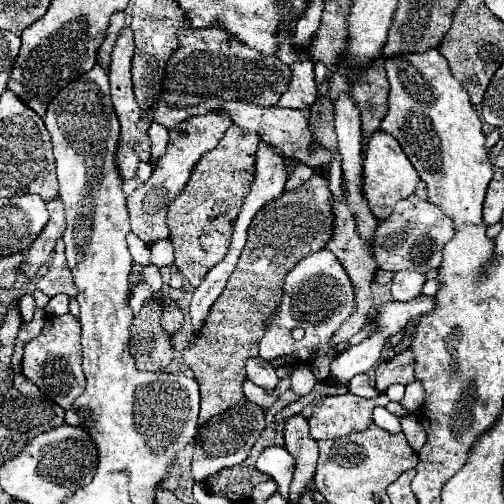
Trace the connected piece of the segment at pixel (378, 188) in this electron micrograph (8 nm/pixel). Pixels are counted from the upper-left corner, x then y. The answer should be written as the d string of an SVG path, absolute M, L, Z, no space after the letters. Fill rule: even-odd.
M384 131L372 133L364 153L364 193L368 197L370 209L376 215L376 219L384 221L394 211L394 205L398 201L408 199L414 193L418 183L420 177L414 171L410 159L404 155L402 147L396 143L396 139Z

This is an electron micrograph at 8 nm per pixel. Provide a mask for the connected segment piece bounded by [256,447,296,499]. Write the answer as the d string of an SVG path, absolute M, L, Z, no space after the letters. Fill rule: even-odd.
M268 447L262 451L262 455L256 461L256 469L262 473L268 473L276 481L278 491L284 499L288 499L294 467L296 467L296 461L284 447Z

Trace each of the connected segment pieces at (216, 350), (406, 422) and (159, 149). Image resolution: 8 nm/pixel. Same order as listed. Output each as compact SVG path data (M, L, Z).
M314 173L308 183L296 191L286 191L276 203L268 203L264 211L256 213L252 227L248 227L248 243L232 279L228 279L220 299L212 305L200 333L194 333L192 341L182 351L184 363L194 371L194 379L200 385L200 425L214 415L246 403L242 391L246 379L244 363L248 357L258 355L258 343L264 337L266 321L278 311L276 305L284 295L282 287L286 275L300 259L324 249L334 235L334 211L330 199L328 179Z
M408 413L408 415L400 417L400 423L402 423L402 429L404 429L404 435L408 437L408 443L410 443L416 451L420 451L422 445L426 443L426 431L424 431L424 427L420 425L420 421L416 419L416 415Z
M152 123L150 125L150 131L148 131L148 137L152 141L152 159L154 163L166 153L166 145L168 145L168 131L164 127L160 127L158 123Z

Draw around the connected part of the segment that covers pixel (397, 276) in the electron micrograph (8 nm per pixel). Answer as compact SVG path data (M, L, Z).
M400 271L394 273L392 279L392 297L396 301L412 301L422 293L422 285L426 283L426 277L414 271Z

